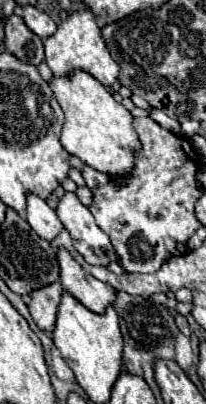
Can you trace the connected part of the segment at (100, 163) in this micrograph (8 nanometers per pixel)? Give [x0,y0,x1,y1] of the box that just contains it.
[50,70,140,178]

